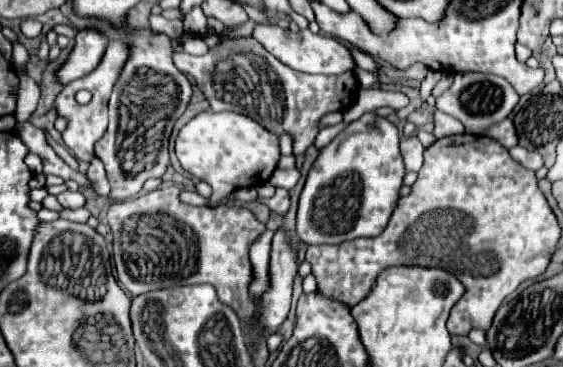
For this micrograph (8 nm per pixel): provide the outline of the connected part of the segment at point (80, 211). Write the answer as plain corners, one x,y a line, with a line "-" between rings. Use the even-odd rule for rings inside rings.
63,208
59,214
61,214
61,218
71,220
71,222
87,222
87,218
91,216
87,208
77,208
77,210
67,210
67,208

